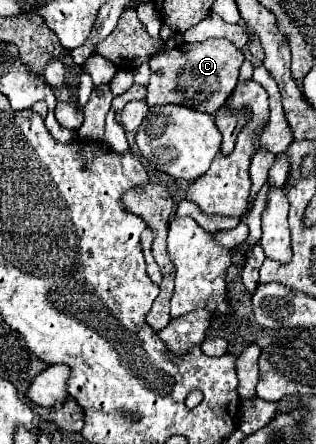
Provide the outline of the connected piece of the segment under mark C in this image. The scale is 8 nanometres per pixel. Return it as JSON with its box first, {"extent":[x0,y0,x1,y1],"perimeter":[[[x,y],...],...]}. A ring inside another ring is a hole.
{"extent":[146,39,244,113],"perimeter":[[[206,39],[200,43],[180,43],[178,47],[154,55],[150,59],[150,81],[146,103],[154,105],[182,105],[204,113],[216,113],[218,107],[230,97],[238,81],[238,69],[244,61],[240,49],[226,39]]]}

